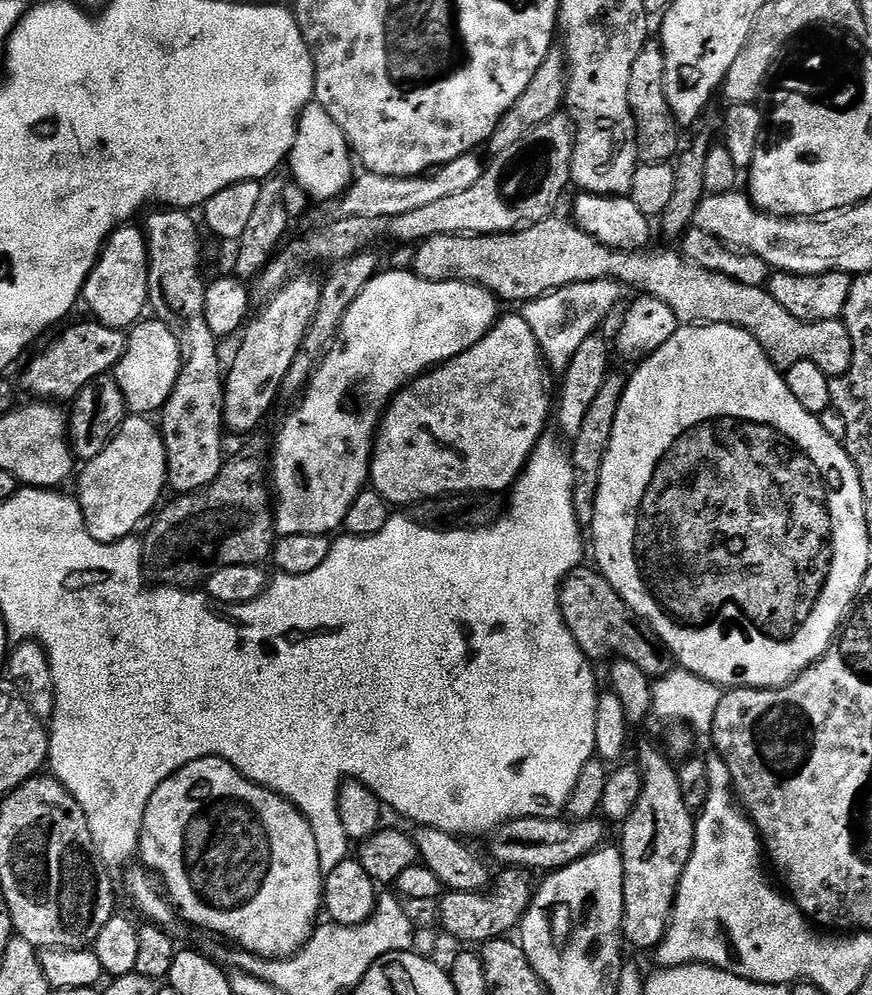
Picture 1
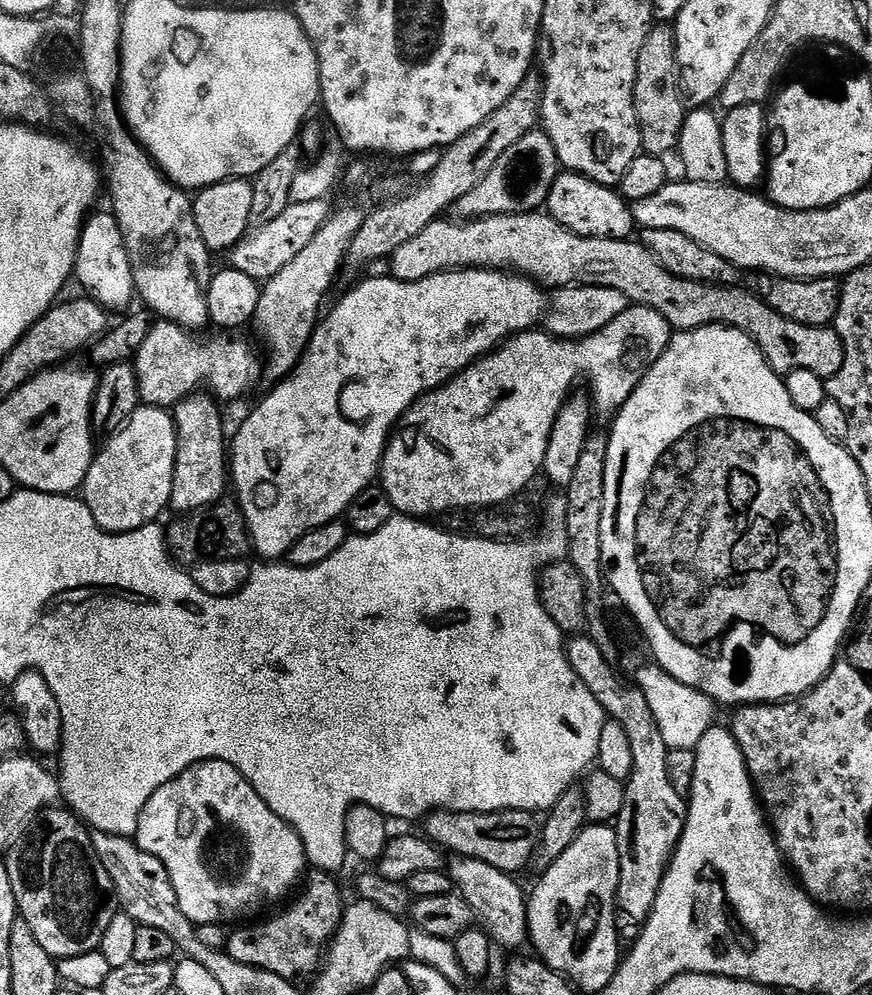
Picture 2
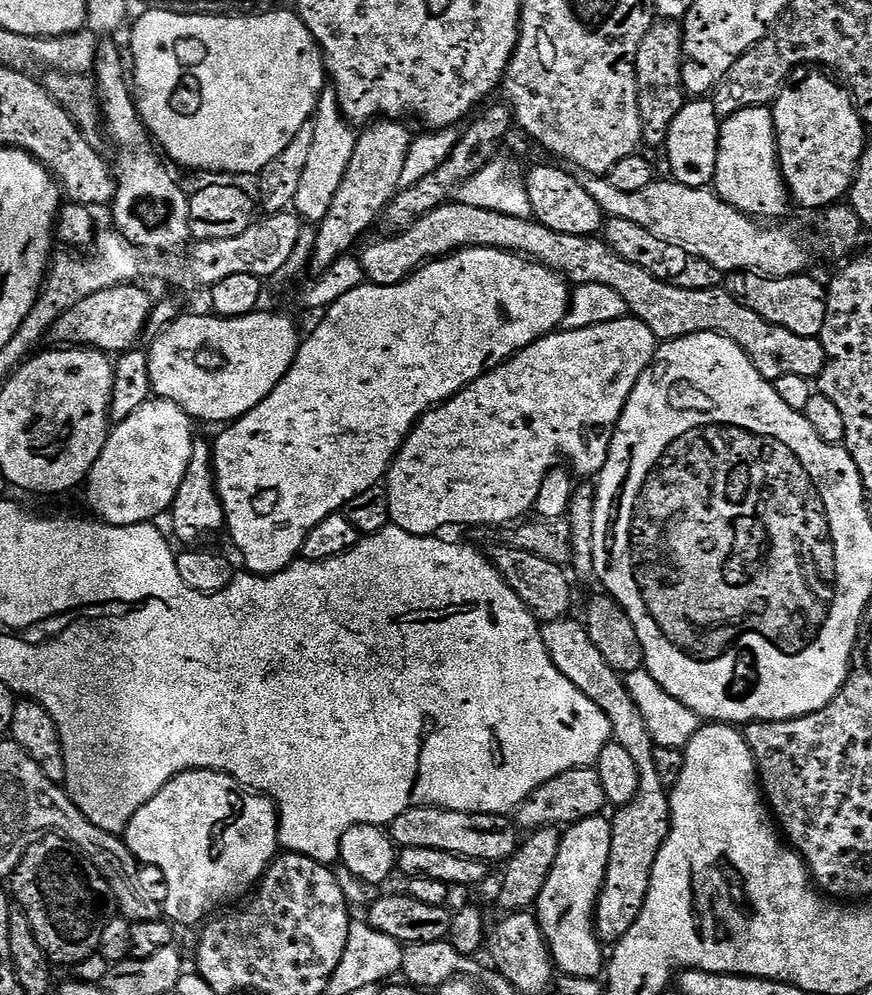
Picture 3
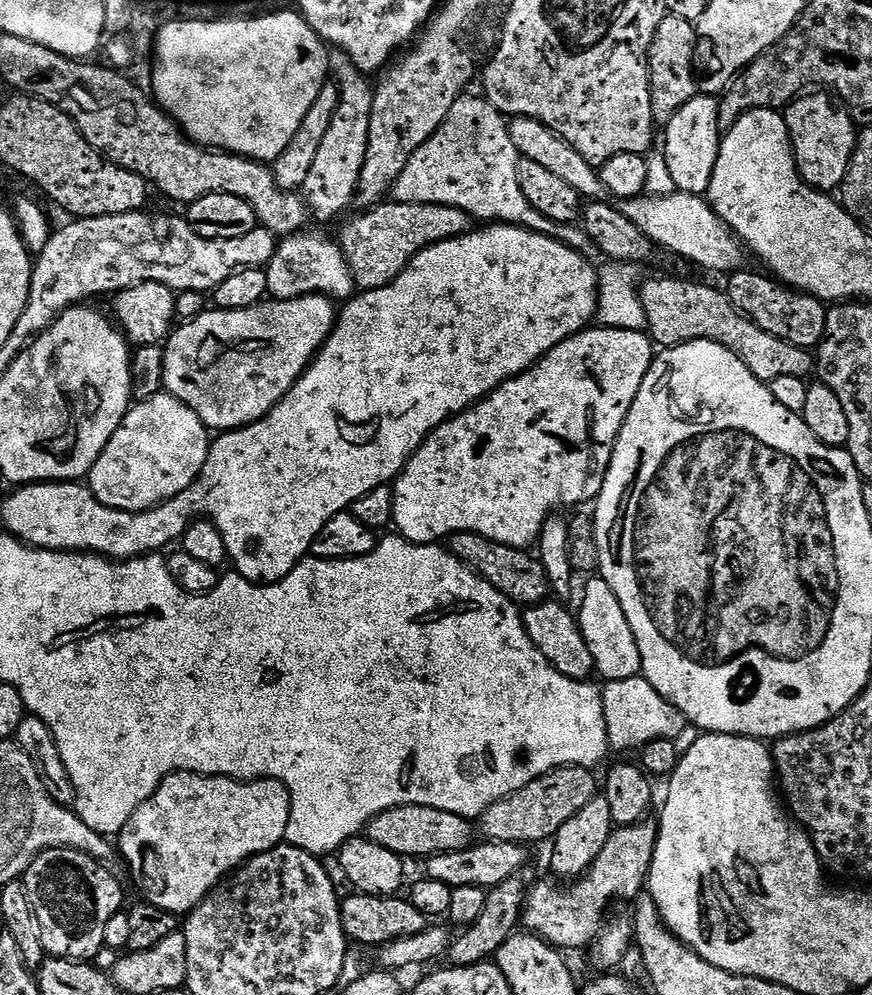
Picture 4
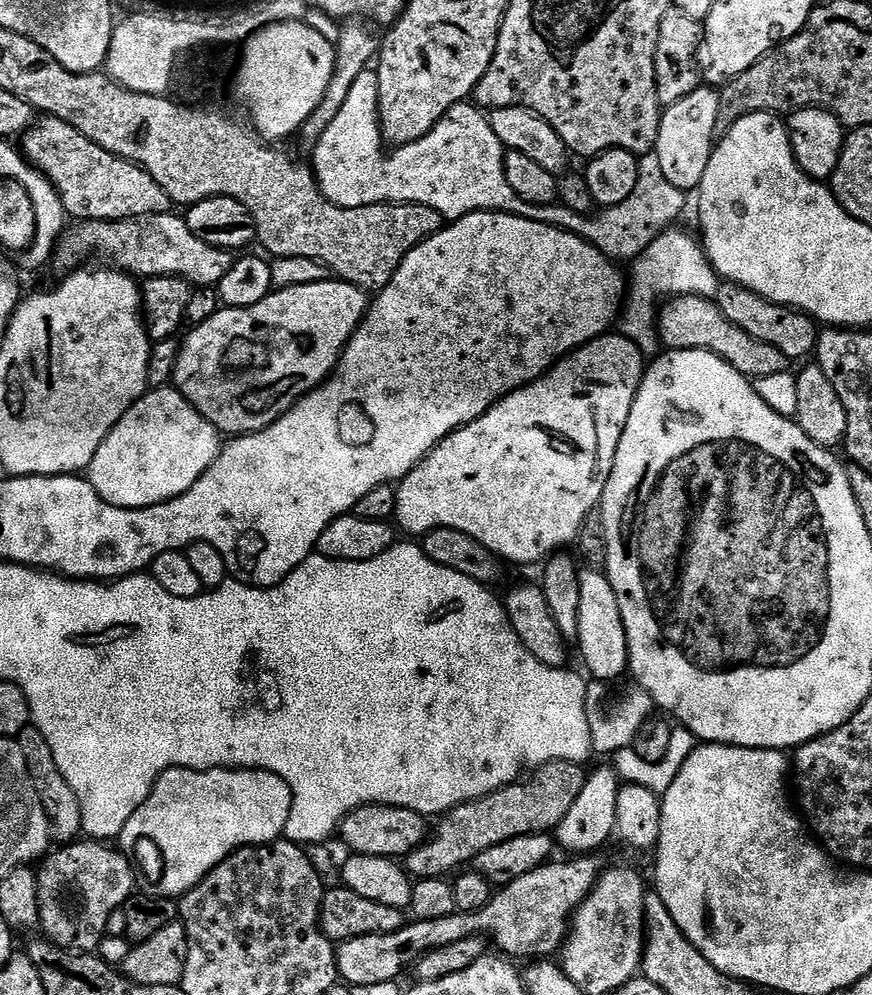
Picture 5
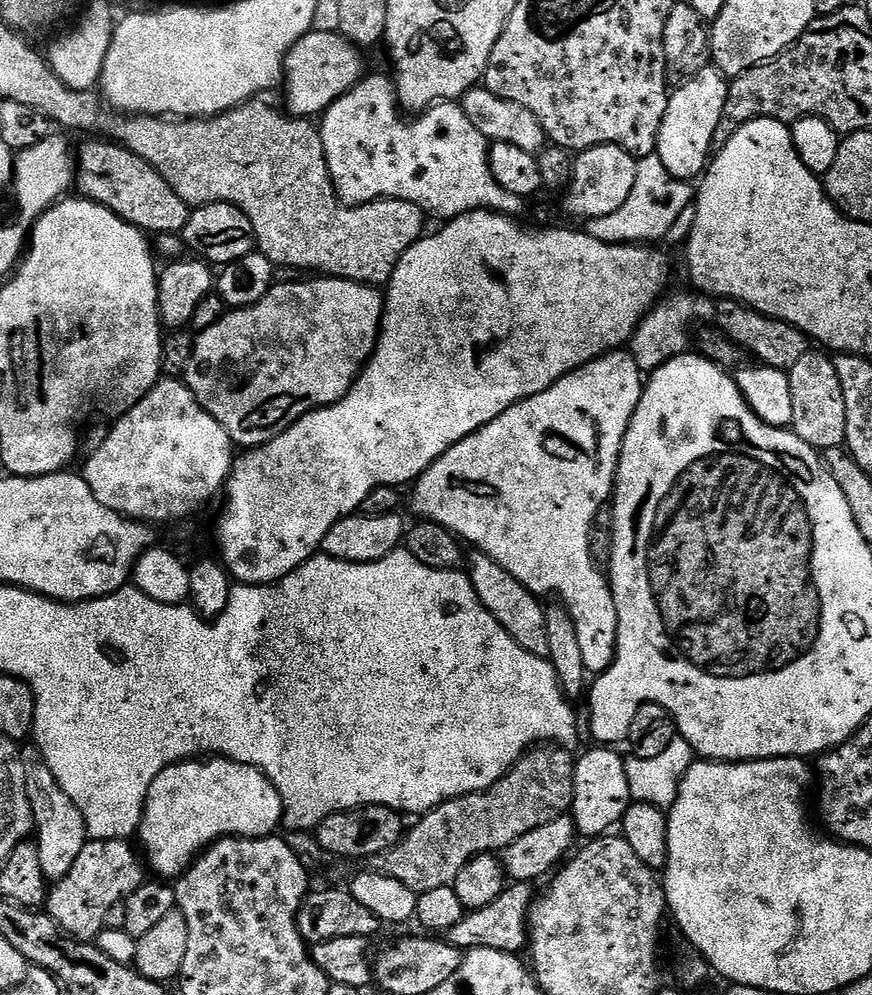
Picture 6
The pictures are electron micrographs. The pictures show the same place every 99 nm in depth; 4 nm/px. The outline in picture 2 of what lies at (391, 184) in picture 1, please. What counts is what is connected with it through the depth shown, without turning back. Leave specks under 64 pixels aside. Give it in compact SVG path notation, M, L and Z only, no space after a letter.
M328 200L289 203L288 208L282 210L278 218L274 218L274 222L261 228L253 228L247 236L241 238L227 253L227 263L234 270L242 270L242 274L250 274L250 278L258 282L268 280L278 274L282 266L288 265L314 238L314 234L318 234L318 230L322 230L332 211L333 205Z

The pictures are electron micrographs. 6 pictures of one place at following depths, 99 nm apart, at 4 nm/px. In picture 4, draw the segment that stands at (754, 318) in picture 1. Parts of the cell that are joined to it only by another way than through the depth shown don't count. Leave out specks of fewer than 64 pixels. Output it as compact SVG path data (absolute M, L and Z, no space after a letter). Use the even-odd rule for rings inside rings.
M381 202L375 208L361 211L360 216L353 218L349 224L344 224L340 228L340 237L338 243L346 262L352 271L355 280L355 287L360 290L369 288L384 288L402 270L408 267L408 264L422 250L434 246L438 242L446 242L450 238L458 238L473 231L473 217L467 216L462 210L454 206L442 206L441 204L397 204L395 202ZM645 279L640 286L640 301L642 310L646 310L647 333L661 349L673 348L686 342L695 340L709 340L726 346L737 356L763 384L771 385L774 378L798 378L804 380L811 377L814 372L814 356L807 348L799 348L790 342L784 342L782 338L774 338L774 334L766 334L762 326L750 322L728 300L723 291L711 288L708 284L695 284L692 280L648 280Z

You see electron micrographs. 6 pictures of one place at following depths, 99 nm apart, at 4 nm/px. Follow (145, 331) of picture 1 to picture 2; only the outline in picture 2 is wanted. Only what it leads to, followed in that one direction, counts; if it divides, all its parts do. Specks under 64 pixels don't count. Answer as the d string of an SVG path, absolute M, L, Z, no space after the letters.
M160 320L153 323L150 334L146 342L142 342L142 350L138 350L134 361L138 386L140 387L140 398L145 405L155 406L165 410L185 400L201 387L203 380L208 380L207 391L211 393L217 401L236 400L239 396L244 396L252 388L252 383L262 376L262 356L259 351L255 352L244 340L231 340L231 335L216 334L209 344L203 344L193 333L186 328L180 328L169 320Z

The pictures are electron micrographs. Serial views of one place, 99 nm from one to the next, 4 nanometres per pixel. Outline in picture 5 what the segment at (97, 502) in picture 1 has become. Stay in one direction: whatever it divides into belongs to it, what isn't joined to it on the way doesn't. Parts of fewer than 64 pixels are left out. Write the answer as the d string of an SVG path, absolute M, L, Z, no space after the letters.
M175 387L148 390L98 446L86 479L107 504L119 508L154 506L186 494L206 474L221 447L221 433Z

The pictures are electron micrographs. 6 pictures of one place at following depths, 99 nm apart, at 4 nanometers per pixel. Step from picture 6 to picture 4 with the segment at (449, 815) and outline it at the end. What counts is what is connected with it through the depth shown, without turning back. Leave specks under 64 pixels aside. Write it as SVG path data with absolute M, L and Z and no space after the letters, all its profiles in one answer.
M576 764L555 768L522 790L510 793L505 800L494 802L494 806L487 808L478 820L479 831L480 828L484 831L483 839L525 846L533 846L539 840L551 841L559 828L566 826L566 822L570 822L570 818L574 818L586 802L598 795L596 774L593 769L580 768Z

